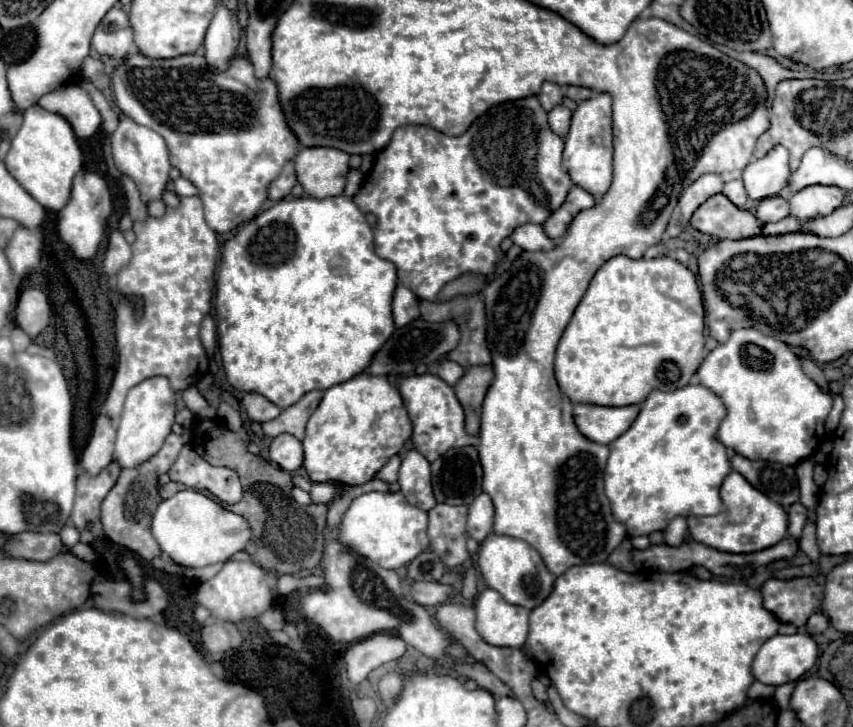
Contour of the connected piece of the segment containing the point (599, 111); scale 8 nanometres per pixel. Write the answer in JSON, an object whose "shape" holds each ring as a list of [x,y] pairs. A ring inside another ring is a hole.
{"shape":[[[593,94],[589,100],[581,102],[571,118],[569,134],[565,136],[563,150],[563,170],[571,176],[573,184],[583,186],[593,196],[603,196],[611,186],[613,172],[613,146],[611,146],[611,96]]]}

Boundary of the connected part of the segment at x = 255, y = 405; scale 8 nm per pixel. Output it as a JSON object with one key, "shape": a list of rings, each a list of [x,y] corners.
{"shape":[[[249,392],[243,396],[243,406],[247,410],[247,416],[255,422],[267,422],[271,418],[277,418],[281,414],[281,408],[275,406],[271,400],[267,400],[265,396],[261,394],[255,394],[255,392]]]}

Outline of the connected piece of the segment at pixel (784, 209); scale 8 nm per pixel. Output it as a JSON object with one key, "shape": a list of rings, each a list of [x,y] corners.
{"shape":[[[771,196],[771,198],[761,200],[761,204],[757,208],[757,218],[759,218],[761,224],[779,222],[787,216],[789,216],[789,202],[779,198],[779,196]]]}

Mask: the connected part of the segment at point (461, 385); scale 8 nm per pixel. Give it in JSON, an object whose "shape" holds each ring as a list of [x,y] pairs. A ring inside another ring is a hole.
{"shape":[[[471,366],[465,370],[465,374],[459,378],[459,382],[453,386],[455,394],[465,408],[465,428],[469,434],[479,432],[479,410],[483,404],[483,398],[487,394],[487,386],[491,384],[493,370],[491,366]]]}

